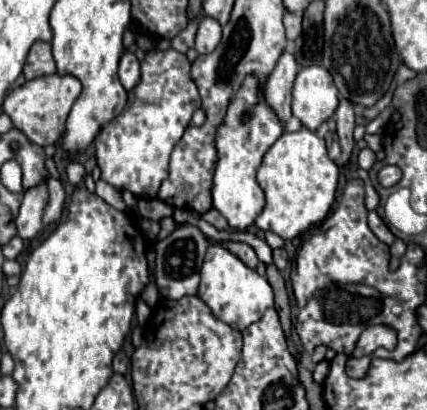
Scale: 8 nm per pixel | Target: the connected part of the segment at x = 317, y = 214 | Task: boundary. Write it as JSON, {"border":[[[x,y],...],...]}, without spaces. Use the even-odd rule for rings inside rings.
{"border":[[[302,127],[294,133],[284,133],[264,155],[258,169],[258,183],[266,193],[266,207],[256,219],[256,227],[262,231],[274,231],[282,239],[294,239],[310,225],[322,221],[336,195],[340,169],[328,159],[324,139],[314,131]]]}

